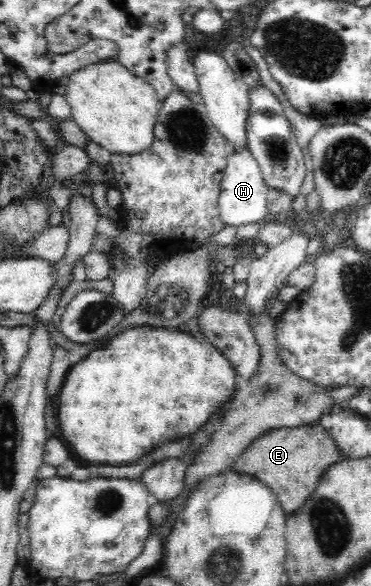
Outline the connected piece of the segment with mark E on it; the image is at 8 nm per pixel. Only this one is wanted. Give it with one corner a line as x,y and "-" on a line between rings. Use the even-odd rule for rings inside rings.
318,423
295,428
278,428
256,438
234,462
231,470
247,474
265,482
285,514
299,510
311,492
317,488
323,473
335,462
343,459
333,437

